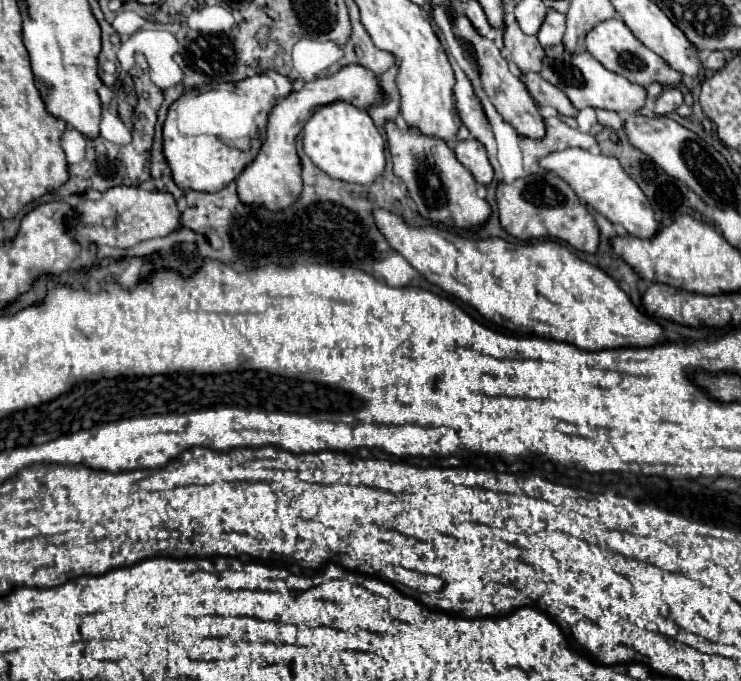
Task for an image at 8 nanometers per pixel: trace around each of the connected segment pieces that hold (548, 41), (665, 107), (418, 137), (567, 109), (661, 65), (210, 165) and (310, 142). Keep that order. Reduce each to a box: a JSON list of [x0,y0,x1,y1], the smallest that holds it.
[[537,8,565,48],[655,88,683,116],[385,122,491,230],[521,72,577,116],[585,18,683,86],[163,70,293,190],[303,102,385,186]]

